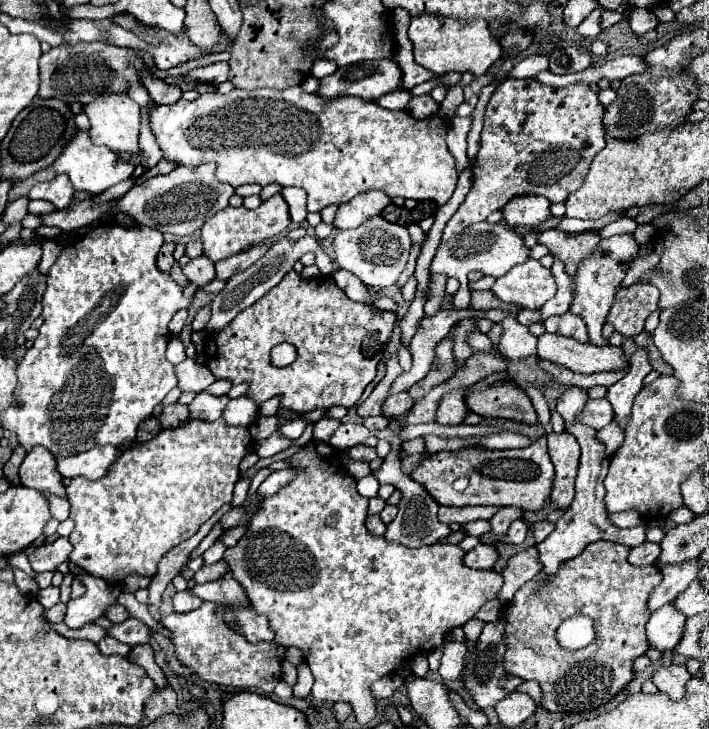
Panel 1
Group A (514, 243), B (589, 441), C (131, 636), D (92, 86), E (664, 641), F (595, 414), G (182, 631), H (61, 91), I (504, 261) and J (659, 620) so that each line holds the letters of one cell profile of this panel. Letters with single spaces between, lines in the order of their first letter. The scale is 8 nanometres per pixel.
A I
B
C
D H
E J
F
G

